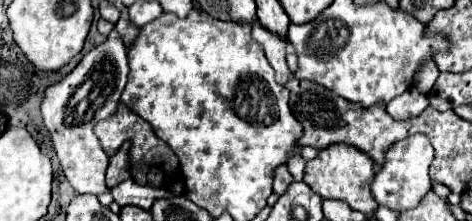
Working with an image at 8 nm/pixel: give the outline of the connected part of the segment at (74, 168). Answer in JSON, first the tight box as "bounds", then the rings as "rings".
{"bounds":[41,38,127,196],"rings":[[[107,38],[103,44],[89,50],[81,62],[57,84],[45,90],[41,100],[43,124],[51,134],[53,150],[61,162],[63,174],[79,194],[101,196],[109,188],[105,186],[105,170],[109,164],[107,152],[93,134],[99,120],[115,114],[123,86],[127,84],[127,46],[119,38]]]}

